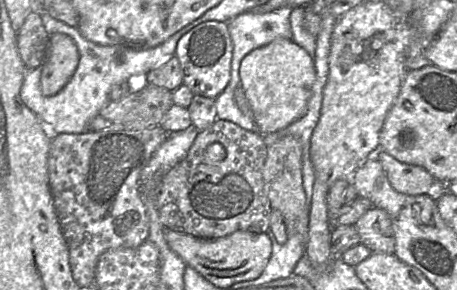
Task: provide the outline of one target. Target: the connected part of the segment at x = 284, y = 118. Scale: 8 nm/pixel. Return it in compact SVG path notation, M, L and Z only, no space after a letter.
M278 38L254 49L243 58L239 73L240 86L260 134L281 130L306 113L316 80L316 69L313 57L293 39Z

